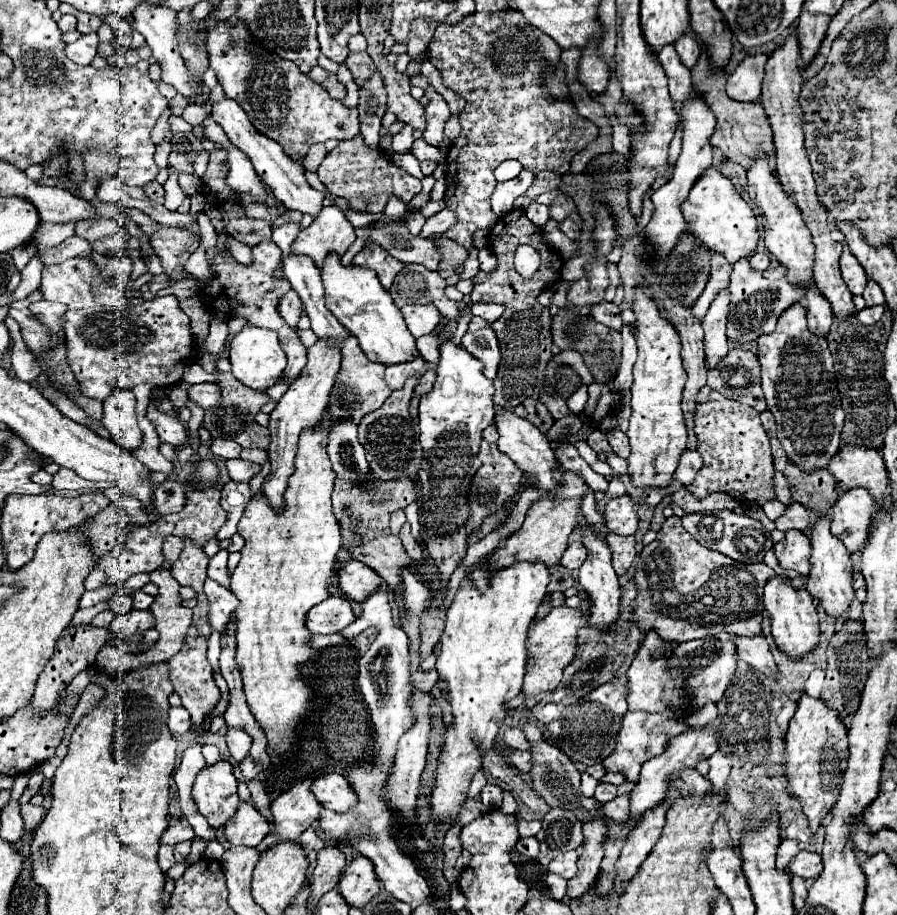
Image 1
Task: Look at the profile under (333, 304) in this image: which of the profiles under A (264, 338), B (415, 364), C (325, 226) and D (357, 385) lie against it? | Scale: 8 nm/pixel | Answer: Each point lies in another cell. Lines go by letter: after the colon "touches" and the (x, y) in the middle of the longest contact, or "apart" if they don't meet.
A: apart
B: touches (402, 361)
C: touches (325, 256)
D: touches (364, 351)

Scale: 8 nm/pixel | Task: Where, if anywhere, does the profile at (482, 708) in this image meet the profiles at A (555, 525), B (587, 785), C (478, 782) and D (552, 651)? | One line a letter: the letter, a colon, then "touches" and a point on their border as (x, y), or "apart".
A: touches (505, 568)
B: apart
C: touches (471, 780)
D: touches (526, 656)

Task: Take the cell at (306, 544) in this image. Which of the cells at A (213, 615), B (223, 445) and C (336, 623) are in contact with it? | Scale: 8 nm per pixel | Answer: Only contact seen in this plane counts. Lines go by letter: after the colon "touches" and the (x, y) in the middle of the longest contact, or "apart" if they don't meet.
A: touches (238, 600)
B: apart
C: touches (309, 610)

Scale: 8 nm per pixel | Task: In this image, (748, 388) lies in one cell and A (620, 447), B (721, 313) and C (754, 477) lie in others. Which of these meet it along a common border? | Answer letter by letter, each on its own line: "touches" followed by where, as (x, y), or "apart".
A: apart
B: touches (719, 360)
C: touches (736, 400)

